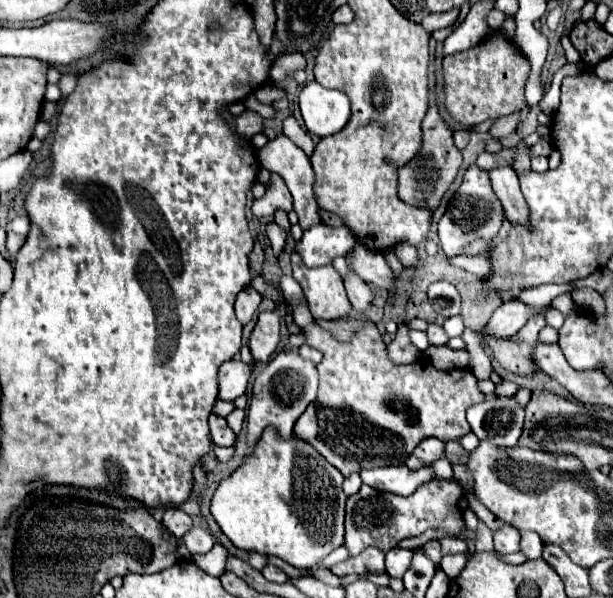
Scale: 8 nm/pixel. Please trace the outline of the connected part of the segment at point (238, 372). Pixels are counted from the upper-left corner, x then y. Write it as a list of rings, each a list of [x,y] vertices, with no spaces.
[[[232,360],[230,370],[218,372],[218,384],[220,384],[218,398],[220,400],[236,400],[238,396],[242,396],[246,392],[252,370],[254,370],[254,364],[244,364],[240,360]]]

